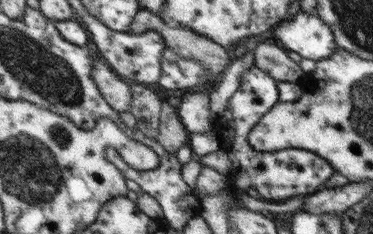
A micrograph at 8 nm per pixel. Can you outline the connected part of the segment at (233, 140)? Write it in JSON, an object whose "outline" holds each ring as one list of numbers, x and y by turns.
{"outline":[[250,65,241,78,240,88,228,99,223,111,226,119,226,133,222,135,226,141,226,153,232,161,229,173,230,192,240,190,254,193,264,200,282,202,294,196,314,194,324,189,329,183,333,167,323,157,310,150,286,148,273,152,261,152,254,149,249,142,249,133,257,125,260,118,268,113,268,109,279,102,277,82,264,74,256,65]]}

